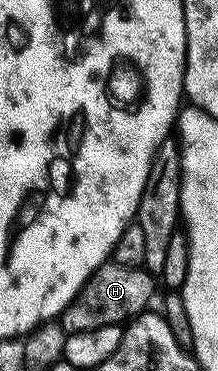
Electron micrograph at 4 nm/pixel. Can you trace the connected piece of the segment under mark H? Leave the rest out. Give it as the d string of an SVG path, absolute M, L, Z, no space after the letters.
M113 261L100 264L88 277L88 281L76 293L76 297L62 310L60 322L67 335L84 333L88 329L100 329L100 325L122 325L147 310L154 295L155 276L142 267L129 267Z

